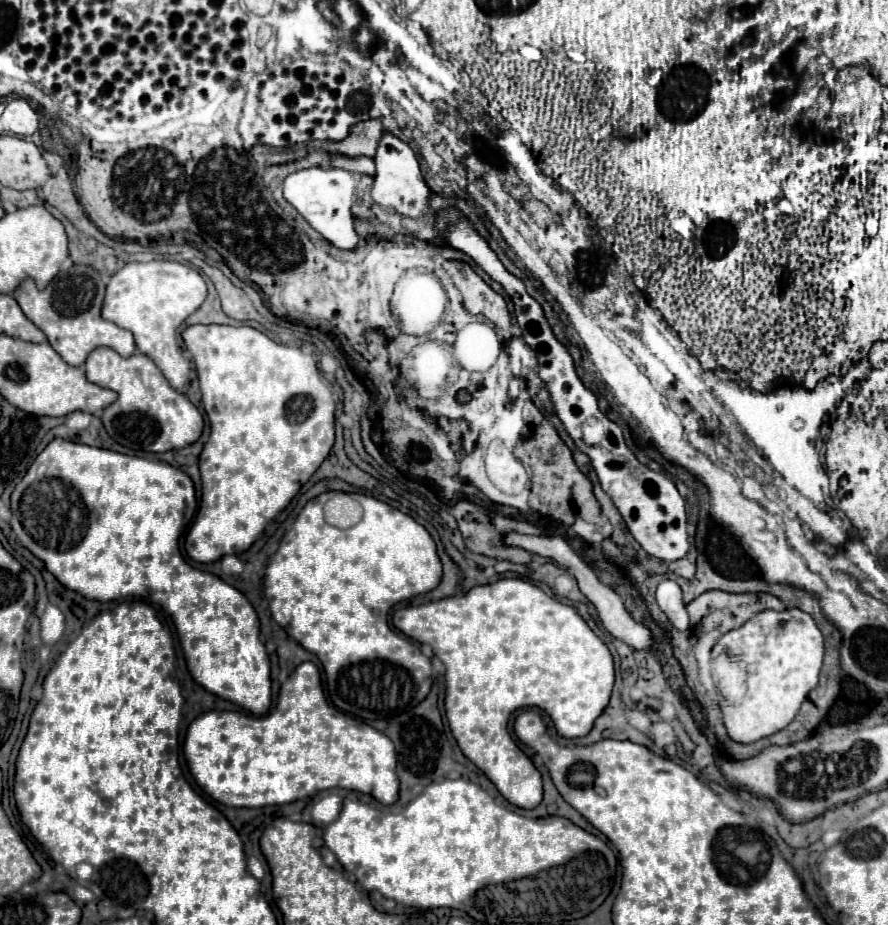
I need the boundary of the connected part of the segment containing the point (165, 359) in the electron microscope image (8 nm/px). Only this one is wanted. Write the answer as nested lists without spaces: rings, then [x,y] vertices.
[[[171,260],[131,262],[111,276],[105,290],[101,316],[129,330],[135,338],[137,350],[149,356],[169,384],[181,392],[189,384],[191,368],[177,344],[177,328],[203,304],[205,298],[207,286],[199,272],[191,266]]]

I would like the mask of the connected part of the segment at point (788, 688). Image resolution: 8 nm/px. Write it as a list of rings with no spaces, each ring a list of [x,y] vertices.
[[[797,608],[775,612],[765,610],[761,614],[755,614],[751,620],[747,620],[741,628],[731,630],[727,636],[729,644],[733,644],[737,650],[741,650],[749,662],[749,680],[747,680],[747,696],[741,706],[731,708],[725,706],[725,728],[731,740],[739,744],[751,744],[761,738],[767,738],[779,730],[783,730],[797,714],[799,706],[807,698],[807,694],[817,686],[819,672],[823,666],[823,634],[813,622],[813,618]]]

